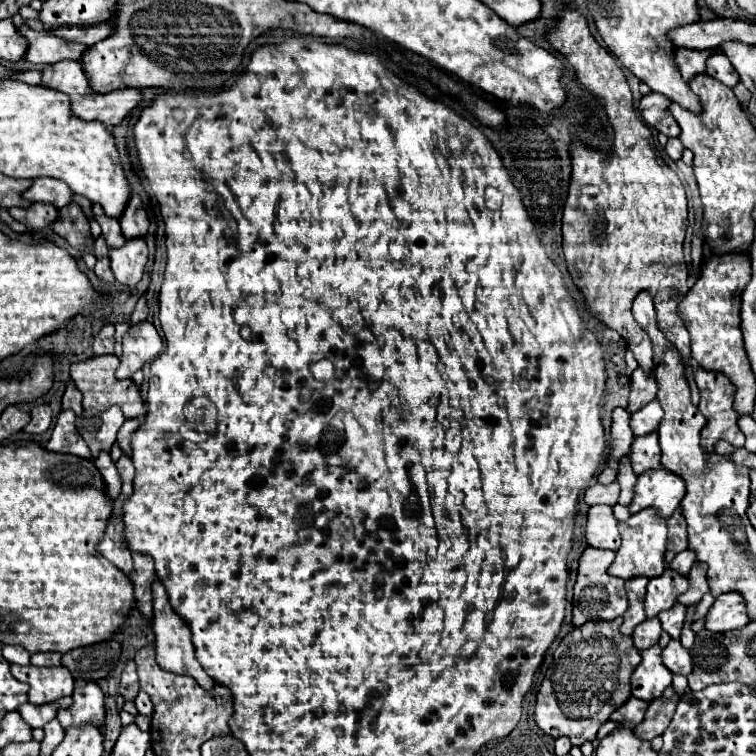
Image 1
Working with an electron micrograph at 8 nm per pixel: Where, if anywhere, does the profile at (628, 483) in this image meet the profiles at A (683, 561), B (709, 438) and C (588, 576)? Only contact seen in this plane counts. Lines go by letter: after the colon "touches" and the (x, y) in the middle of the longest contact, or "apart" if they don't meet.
A: apart
B: apart
C: apart

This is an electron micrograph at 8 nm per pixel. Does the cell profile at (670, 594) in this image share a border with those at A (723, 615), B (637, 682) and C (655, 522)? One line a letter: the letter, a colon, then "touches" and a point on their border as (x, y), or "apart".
A: apart
B: apart
C: touches (659, 574)

